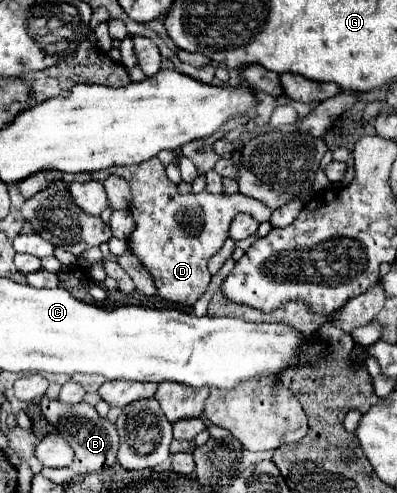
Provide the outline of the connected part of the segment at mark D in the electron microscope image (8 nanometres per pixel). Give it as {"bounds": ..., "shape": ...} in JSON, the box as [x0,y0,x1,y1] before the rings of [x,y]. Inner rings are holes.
{"bounds":[91,157,271,306],"shape":[[[157,157],[147,160],[145,164],[133,164],[133,168],[107,168],[93,172],[91,180],[103,182],[111,174],[127,180],[133,194],[129,210],[135,220],[135,230],[129,236],[127,246],[153,276],[157,294],[167,302],[193,306],[205,294],[211,282],[207,262],[229,238],[229,226],[235,214],[243,210],[259,222],[267,222],[271,216],[267,206],[239,192],[231,196],[209,192],[179,194],[177,184],[167,178],[165,168]]]}

